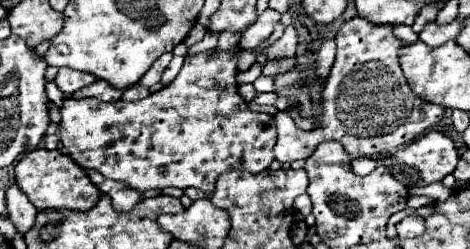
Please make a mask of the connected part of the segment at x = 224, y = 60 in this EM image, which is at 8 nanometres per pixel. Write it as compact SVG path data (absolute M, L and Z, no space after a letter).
M235 46L231 50L205 50L201 54L187 54L185 56L185 64L181 68L181 72L177 74L177 78L167 84L165 88L161 88L159 92L151 92L147 98L143 100L137 100L137 102L125 102L125 100L119 100L115 104L109 104L109 102L101 102L97 98L83 98L83 100L75 100L75 98L65 98L63 100L63 108L61 108L61 124L59 124L59 138L65 146L65 150L69 152L69 156L85 170L97 170L101 172L103 176L109 176L113 180L119 180L119 182L125 182L127 186L139 190L139 192L145 192L145 190L151 190L151 188L167 188L167 186L177 186L181 190L193 186L193 188L199 188L203 190L205 194L213 194L215 190L215 182L217 178L223 174L223 172L229 172L229 170L249 170L253 174L261 172L261 170L267 170L269 164L275 160L273 156L273 144L277 140L277 128L275 128L275 120L271 114L265 114L265 112L253 112L249 108L249 104L243 100L243 96L239 94L239 84L237 84L237 56L239 56L241 48Z

